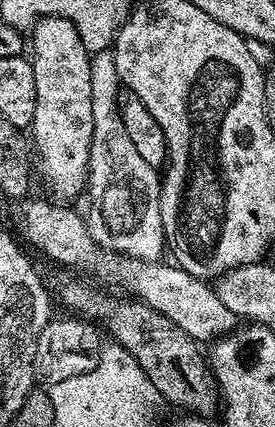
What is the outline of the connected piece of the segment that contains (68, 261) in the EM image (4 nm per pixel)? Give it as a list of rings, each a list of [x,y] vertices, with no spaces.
[[[26,197],[16,204],[17,227],[21,230],[20,238],[38,247],[47,258],[65,267],[90,271],[94,280],[102,279],[97,281],[110,283],[105,284],[110,288],[122,287],[125,290],[122,292],[128,293],[134,300],[151,305],[151,309],[163,313],[167,321],[175,321],[175,325],[179,325],[179,329],[183,329],[183,333],[187,333],[194,341],[220,339],[238,326],[238,316],[233,315],[231,309],[223,305],[223,301],[219,301],[216,290],[206,280],[196,279],[169,261],[148,263],[120,255],[117,251],[109,251],[97,244],[88,222],[82,217],[80,219],[69,208],[72,206],[56,205],[48,198],[33,198]]]

